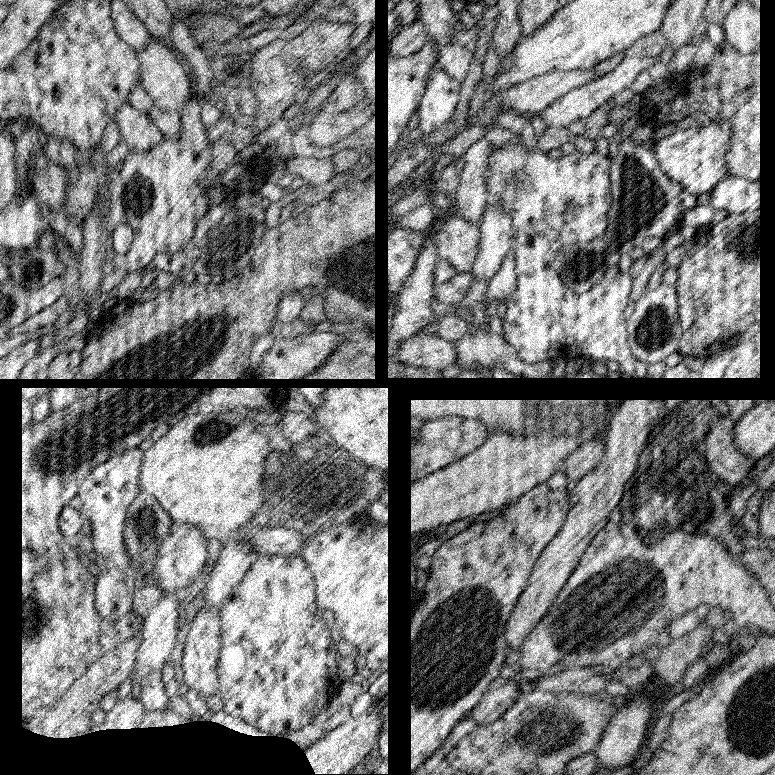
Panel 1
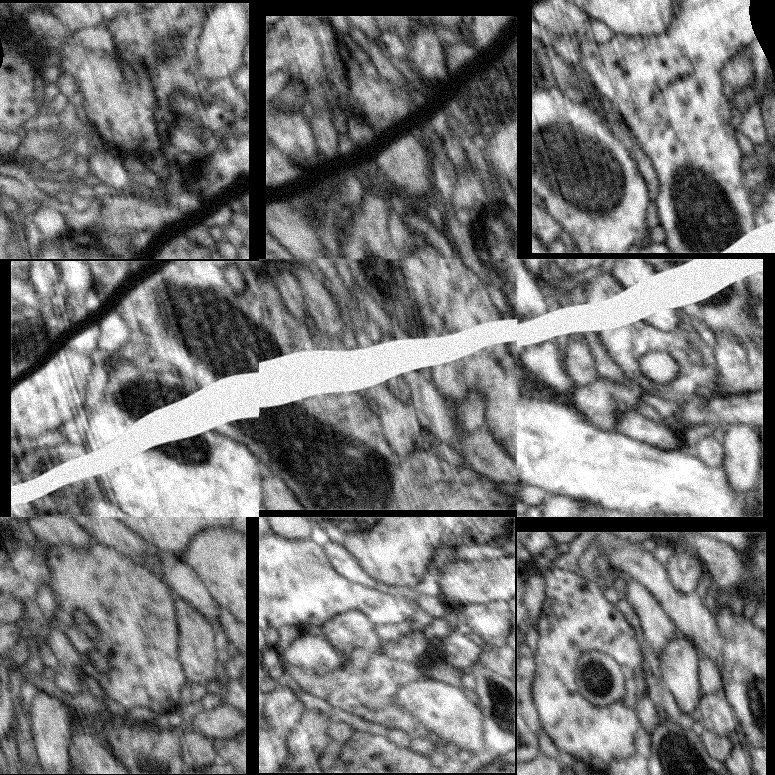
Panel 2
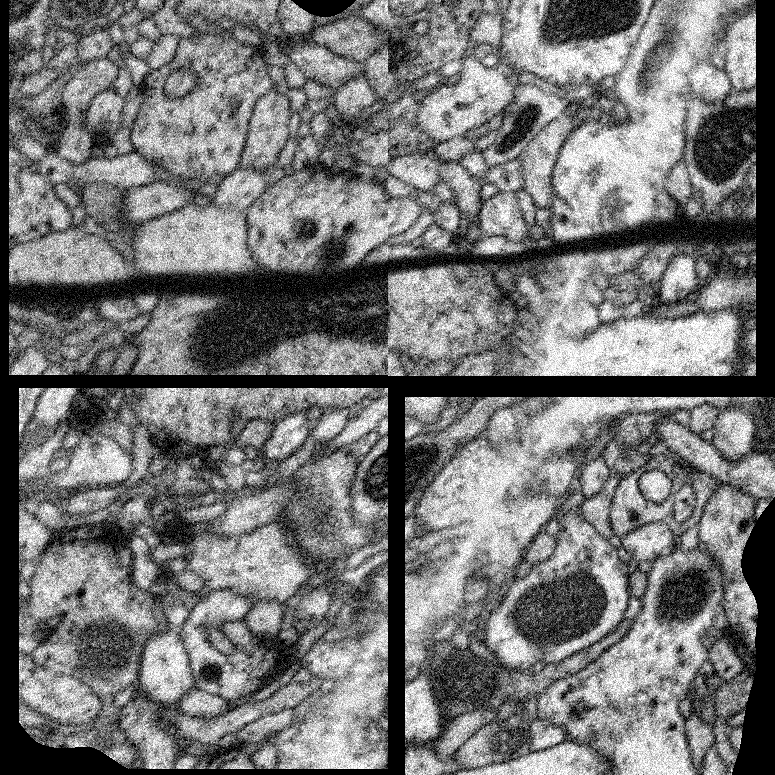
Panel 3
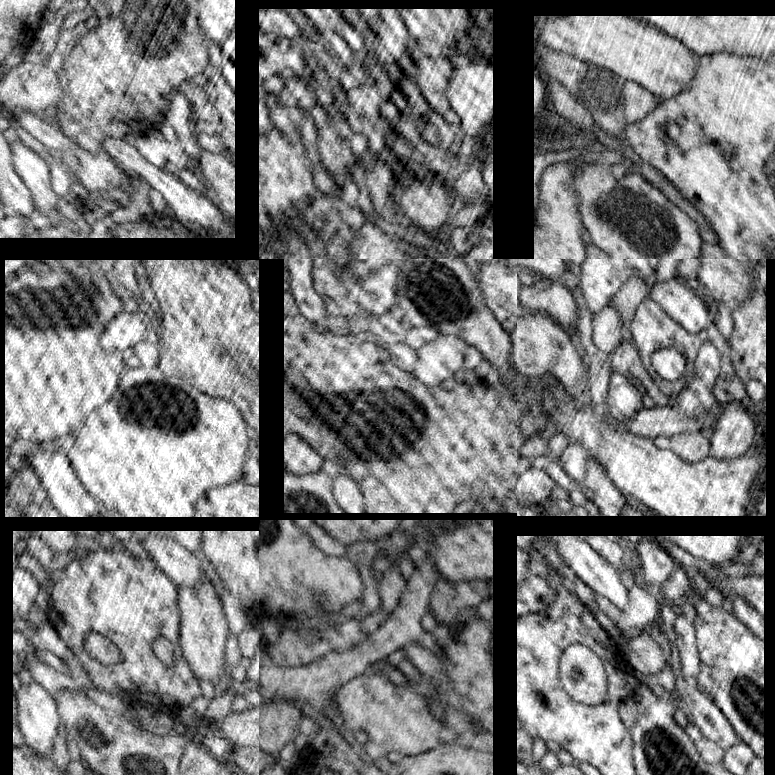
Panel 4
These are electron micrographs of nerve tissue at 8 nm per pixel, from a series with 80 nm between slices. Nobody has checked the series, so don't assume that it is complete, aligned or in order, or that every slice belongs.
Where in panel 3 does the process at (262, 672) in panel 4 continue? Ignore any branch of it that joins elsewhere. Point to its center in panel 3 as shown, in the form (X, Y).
(466, 186)

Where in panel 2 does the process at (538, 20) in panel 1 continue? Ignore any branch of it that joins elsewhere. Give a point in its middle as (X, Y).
(602, 403)

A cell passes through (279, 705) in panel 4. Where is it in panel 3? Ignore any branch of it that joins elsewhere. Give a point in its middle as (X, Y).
(387, 69)

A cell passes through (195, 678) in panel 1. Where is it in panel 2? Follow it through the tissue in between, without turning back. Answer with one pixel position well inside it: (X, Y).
(196, 652)

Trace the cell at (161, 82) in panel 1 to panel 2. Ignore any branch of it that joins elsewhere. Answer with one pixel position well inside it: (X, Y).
(225, 32)

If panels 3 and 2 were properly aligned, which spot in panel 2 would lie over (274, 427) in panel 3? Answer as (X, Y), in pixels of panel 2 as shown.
(269, 277)

